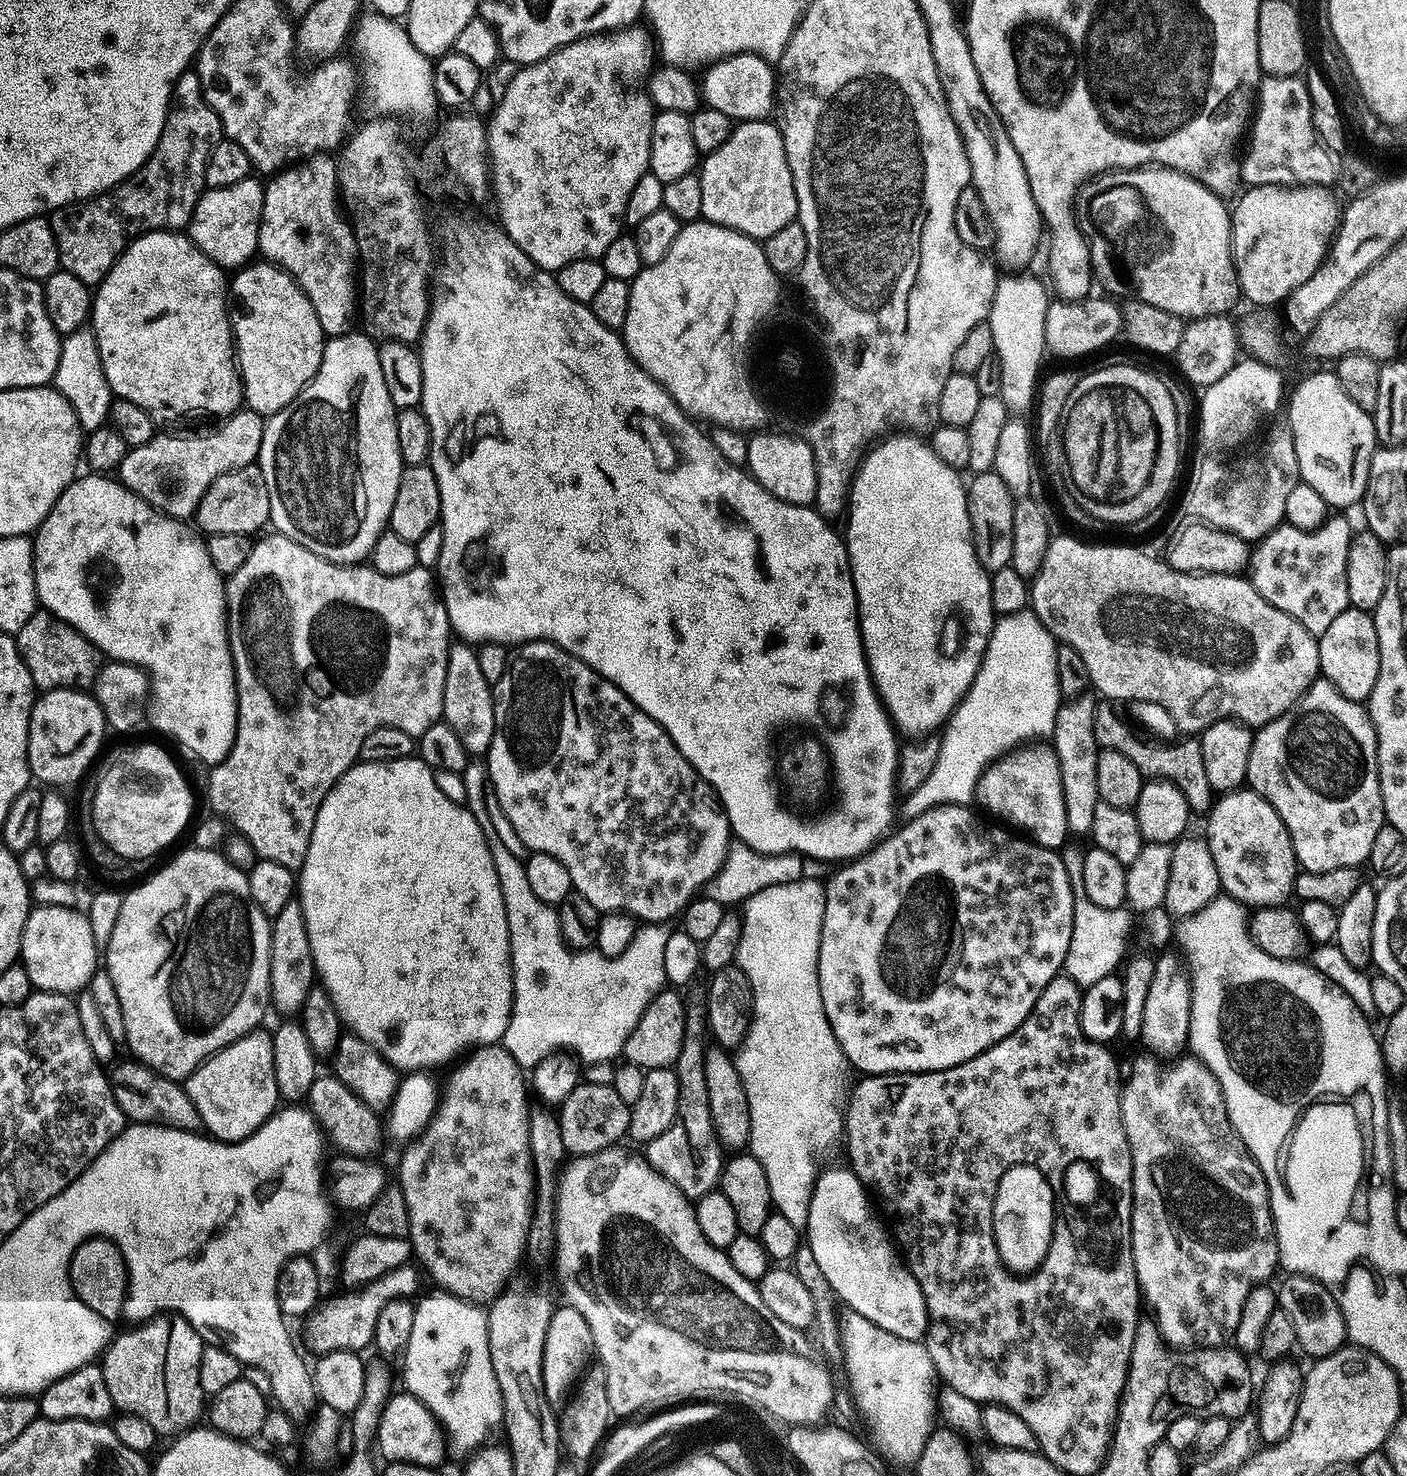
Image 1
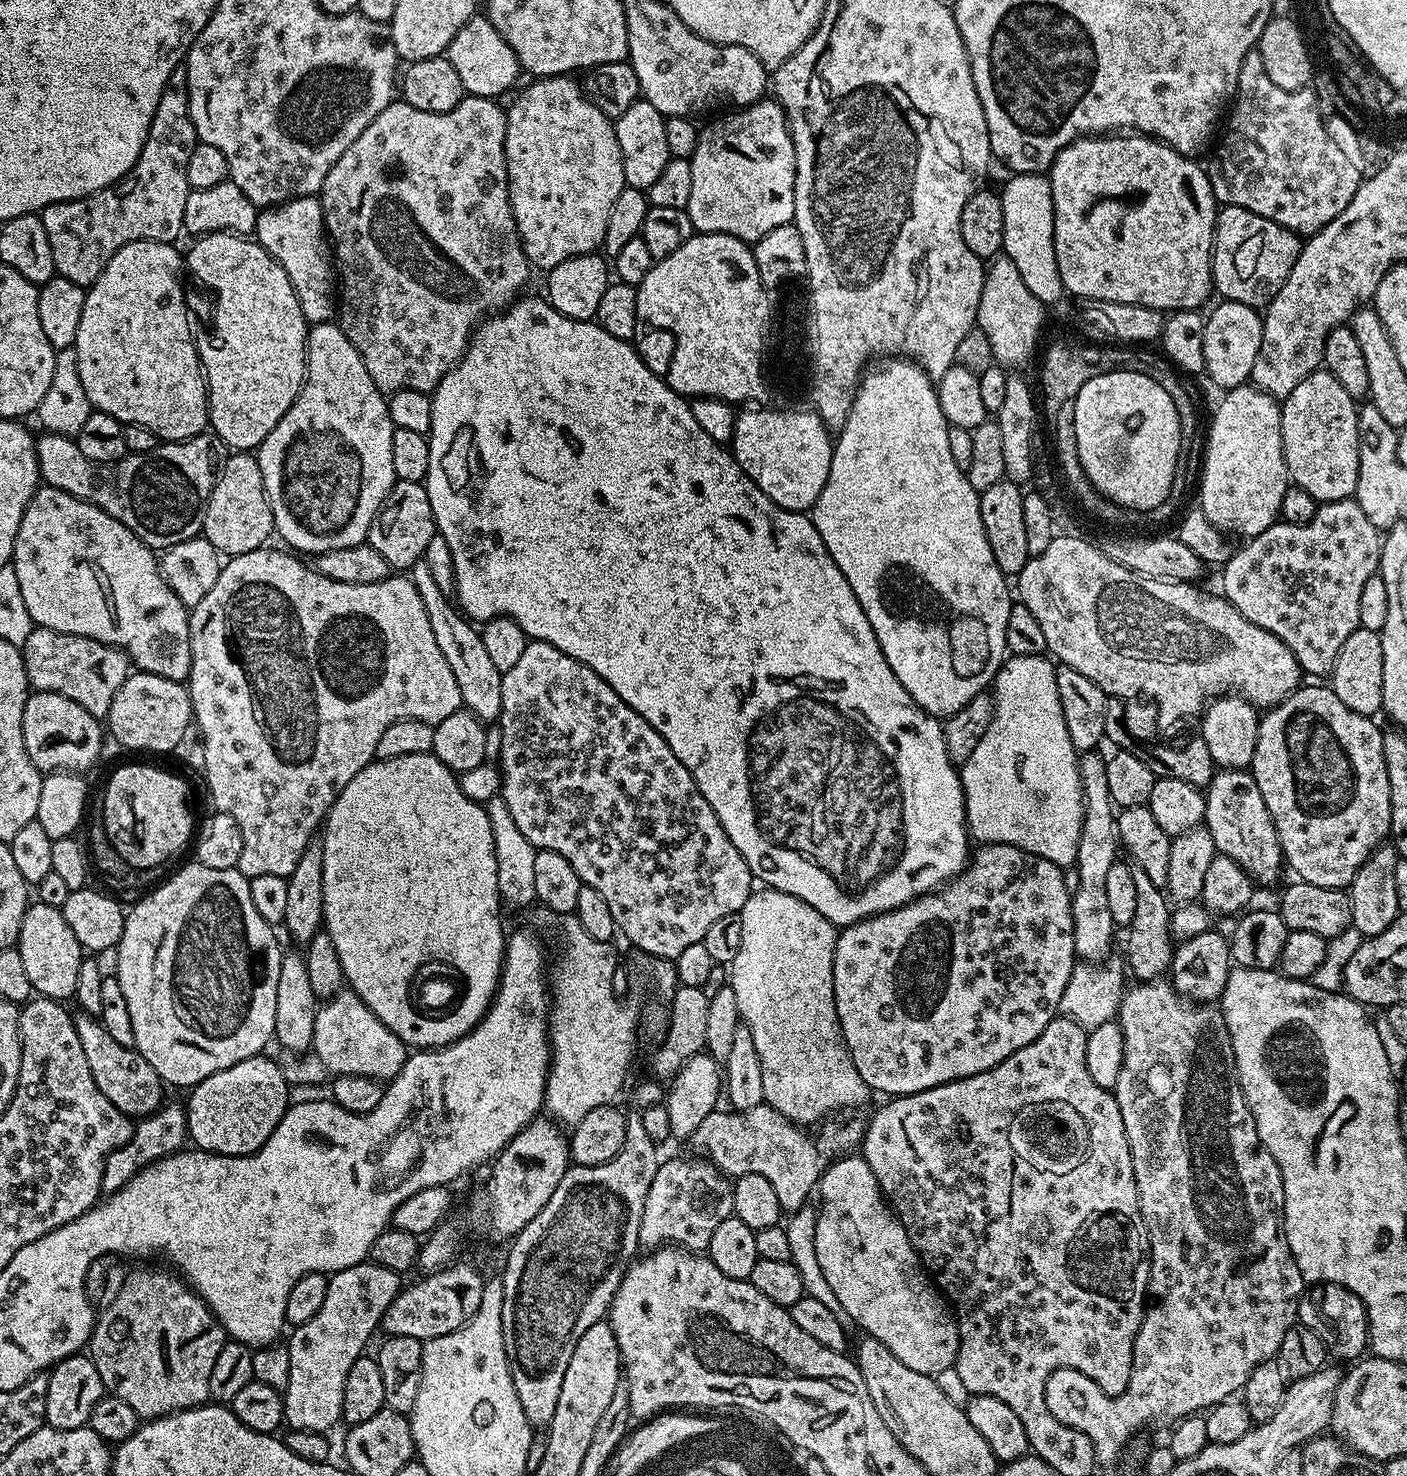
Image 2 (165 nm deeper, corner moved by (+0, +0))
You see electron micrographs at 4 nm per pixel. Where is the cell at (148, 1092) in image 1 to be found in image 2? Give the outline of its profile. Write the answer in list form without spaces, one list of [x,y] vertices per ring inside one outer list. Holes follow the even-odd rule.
[[[76,1014],[72,1021],[74,1030],[78,1030],[78,1042],[82,1042],[86,1063],[90,1065],[90,1074],[94,1074],[94,1082],[98,1082],[98,1090],[102,1090],[114,1107],[129,1118],[143,1118],[157,1112],[165,1103],[166,1085],[154,1066],[150,1066],[150,1062],[146,1062],[146,1058],[142,1058],[135,1048],[121,1046],[97,1017]]]

